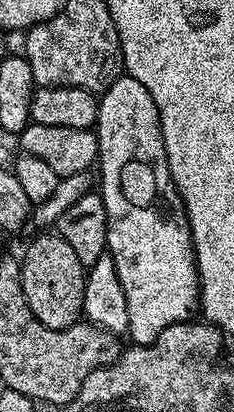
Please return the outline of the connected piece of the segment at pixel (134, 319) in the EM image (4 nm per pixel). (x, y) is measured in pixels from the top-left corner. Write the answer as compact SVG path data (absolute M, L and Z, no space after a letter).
M119 76L111 86L107 86L105 90L101 91L100 97L98 98L96 133L98 135L98 161L96 163L96 170L102 173L100 193L104 200L104 212L106 213L105 253L112 256L112 264L116 264L116 276L120 276L120 288L124 288L124 300L128 304L128 338L131 338L129 341L136 346L147 346L155 342L160 336L160 332L164 332L164 328L168 328L177 322L191 321L199 309L198 265L194 262L194 245L190 239L190 225L186 219L186 209L182 203L182 197L178 194L178 189L174 187L174 181L168 168L158 109L148 92L148 88L144 88L144 84L140 84L140 80L129 76Z

